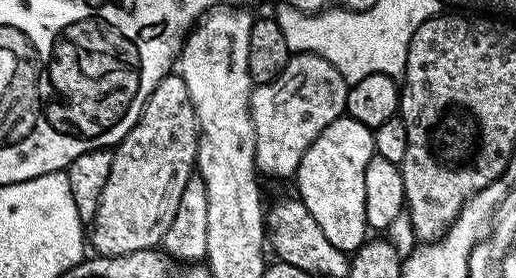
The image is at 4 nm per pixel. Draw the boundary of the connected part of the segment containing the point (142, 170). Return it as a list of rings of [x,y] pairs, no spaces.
[[[180,74],[165,76],[145,99],[141,117],[113,152],[111,178],[107,178],[107,186],[103,186],[97,213],[91,221],[91,228],[94,228],[94,232],[91,232],[91,248],[96,255],[122,256],[135,250],[157,248],[164,241],[167,226],[171,226],[175,210],[179,210],[183,186],[187,186],[190,176],[194,175],[198,139],[197,119],[193,113],[191,94],[187,94],[187,82],[183,82]]]

